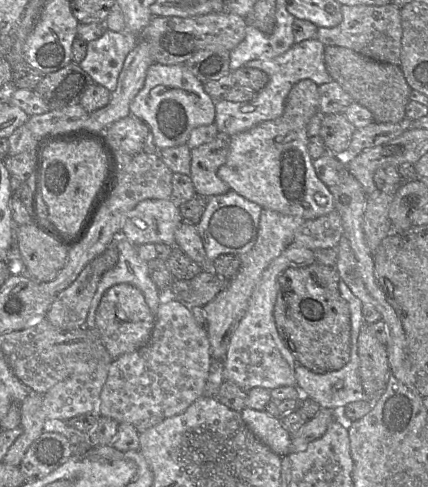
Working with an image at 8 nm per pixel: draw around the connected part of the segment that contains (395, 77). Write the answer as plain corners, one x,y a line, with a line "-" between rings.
328,45
324,46
324,64
328,74
344,91
373,116
376,123
397,123
405,116
405,107
411,92
398,65
378,62
365,57
349,48

